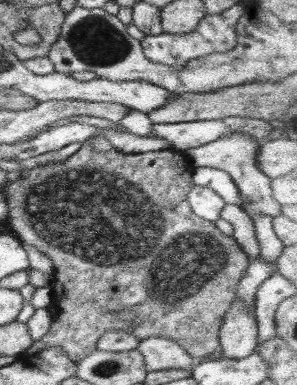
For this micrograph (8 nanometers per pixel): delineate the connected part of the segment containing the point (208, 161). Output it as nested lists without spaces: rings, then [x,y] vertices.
[[[230,132],[217,141],[187,149],[184,153],[192,160],[195,168],[208,166],[224,170],[231,176],[240,192],[240,207],[253,218],[256,214],[265,216],[279,216],[281,206],[272,196],[272,178],[269,178],[259,167],[256,156],[261,144],[255,141],[255,136],[244,134],[244,132]]]

